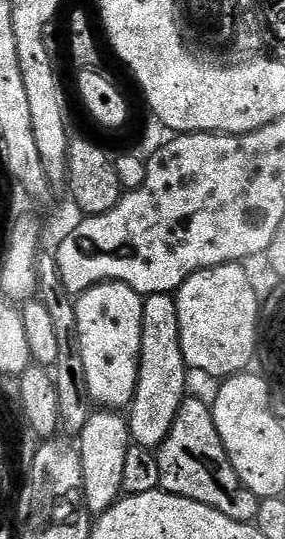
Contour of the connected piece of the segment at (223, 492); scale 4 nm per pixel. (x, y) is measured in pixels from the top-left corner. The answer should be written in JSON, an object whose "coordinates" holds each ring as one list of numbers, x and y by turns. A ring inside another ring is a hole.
{"coordinates":[[186,398,179,413,175,413,171,433,167,433,155,454,160,490,199,501,199,505,211,505,211,509,219,509,219,513,231,517,231,521,253,523,256,520,261,500,239,481,219,437,219,429,215,429,212,406,206,400,204,403,201,399]]}

